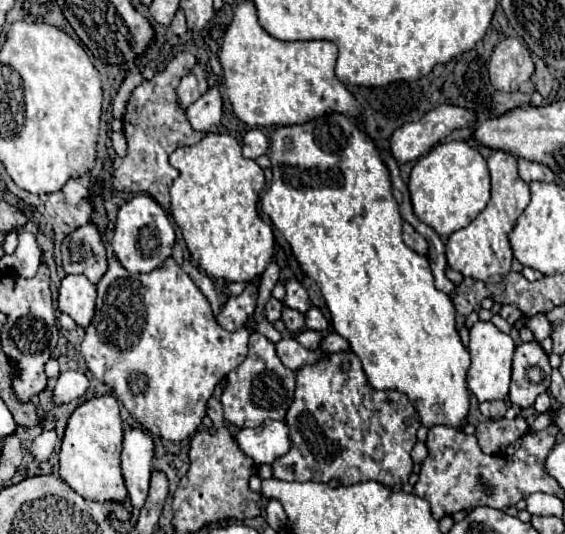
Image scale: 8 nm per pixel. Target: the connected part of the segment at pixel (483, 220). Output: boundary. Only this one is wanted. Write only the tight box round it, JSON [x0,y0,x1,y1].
[447,151,529,285]

